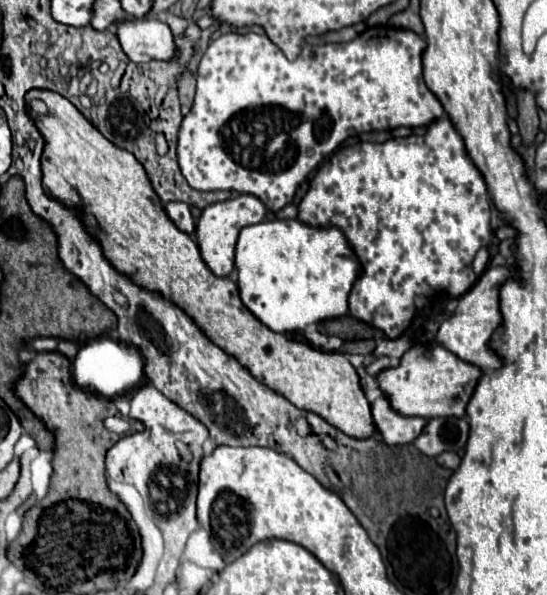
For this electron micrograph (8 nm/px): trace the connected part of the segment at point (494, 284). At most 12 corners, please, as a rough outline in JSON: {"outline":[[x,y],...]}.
{"outline":[[488,267],[440,323],[436,341],[494,371],[488,347],[500,325],[498,289],[508,267]]}

